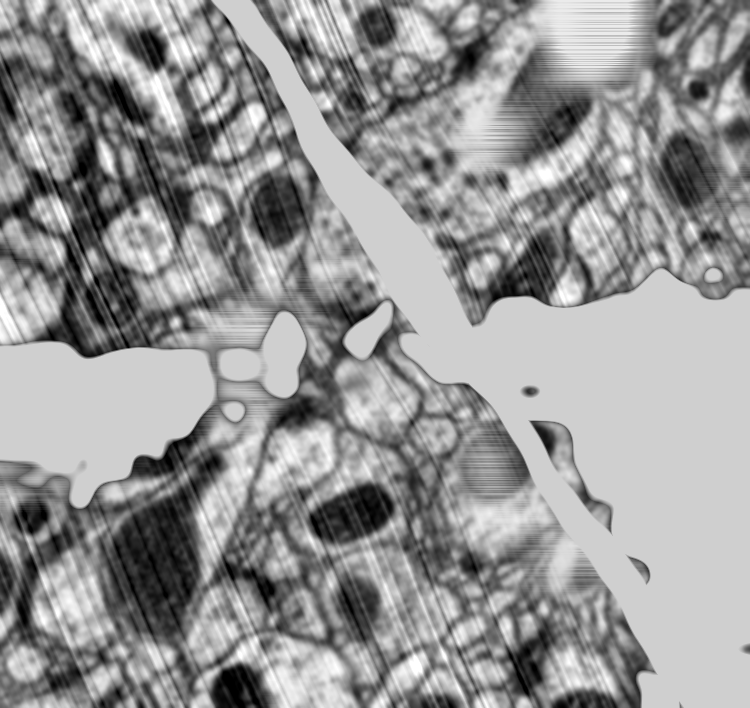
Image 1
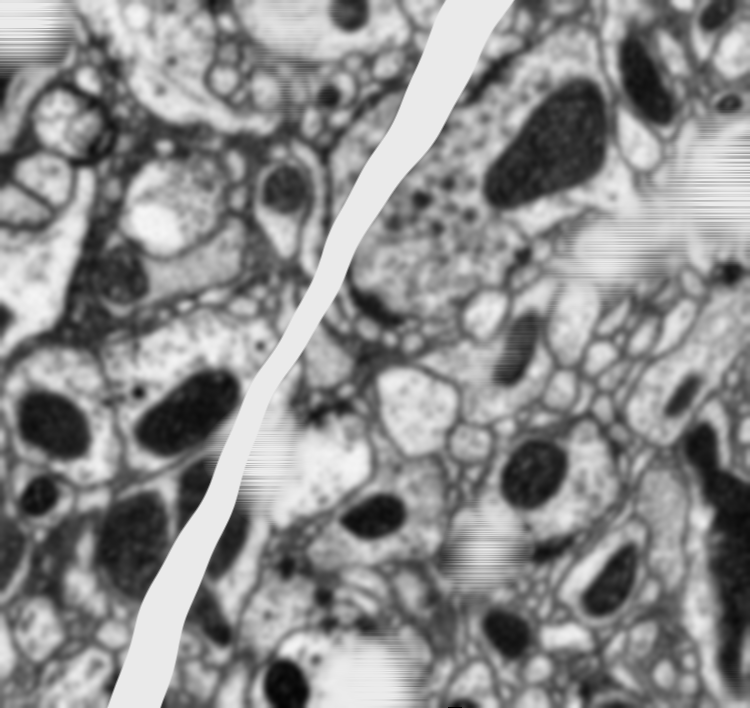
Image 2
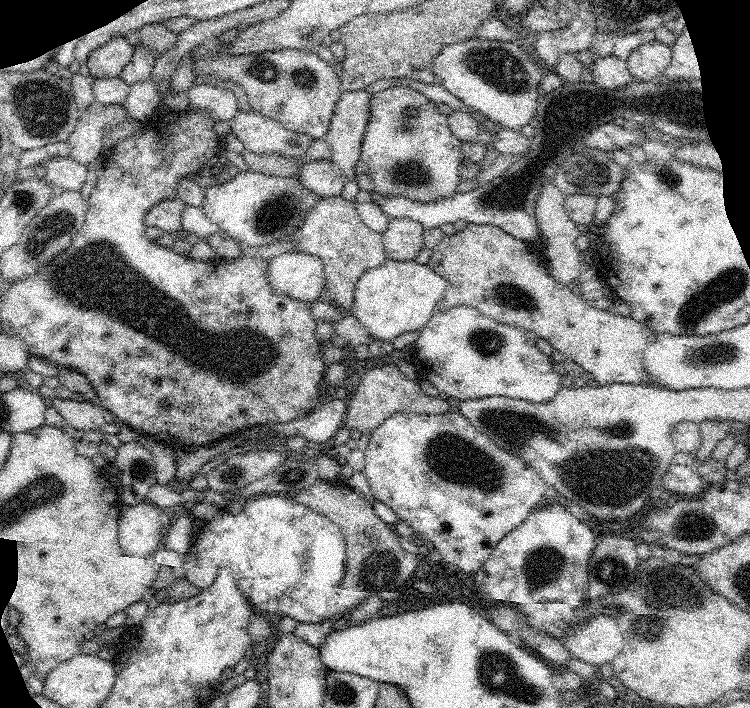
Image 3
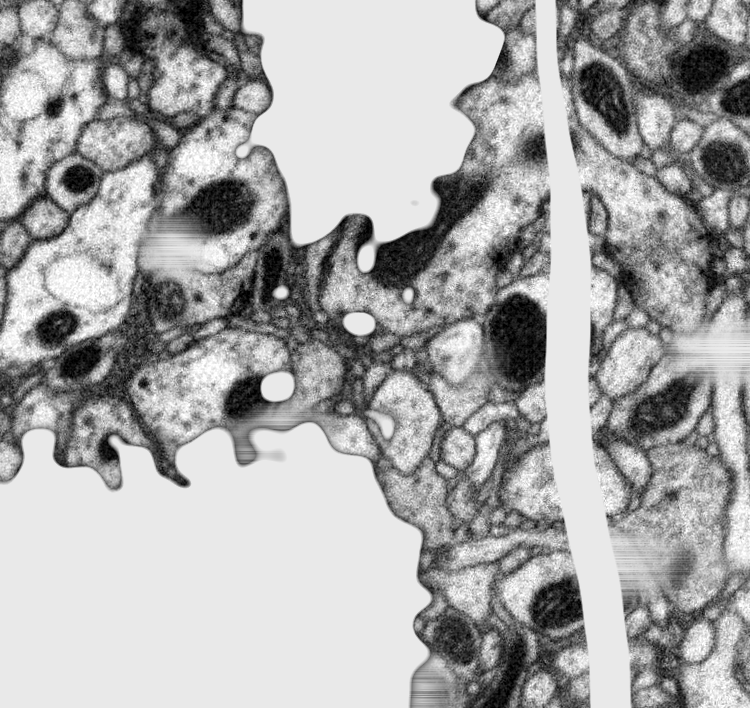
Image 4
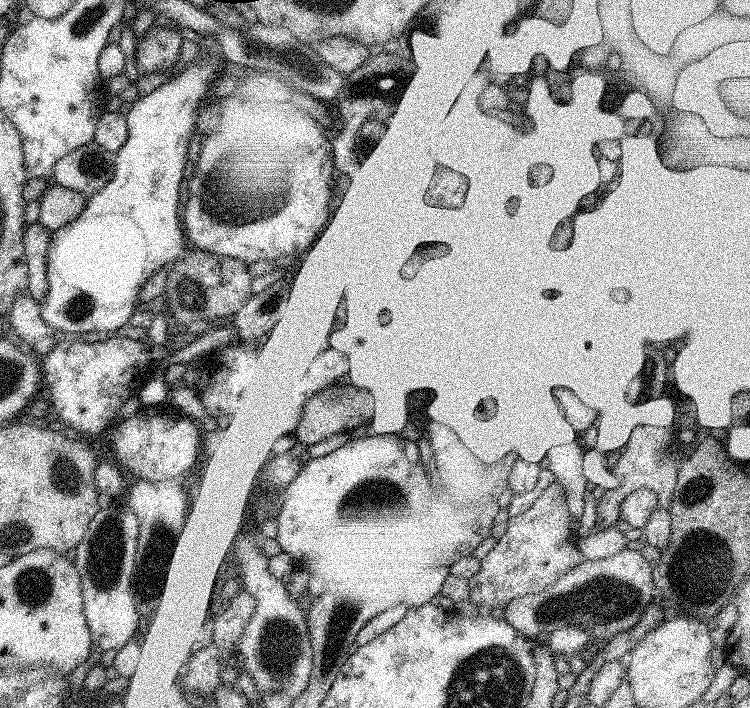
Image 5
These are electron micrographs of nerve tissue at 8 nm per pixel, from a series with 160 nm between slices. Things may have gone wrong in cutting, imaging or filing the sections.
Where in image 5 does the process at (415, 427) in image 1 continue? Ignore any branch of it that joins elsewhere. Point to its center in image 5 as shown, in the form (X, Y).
(524, 476)

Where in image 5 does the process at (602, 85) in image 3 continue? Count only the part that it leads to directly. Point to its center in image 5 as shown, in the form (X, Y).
(605, 681)

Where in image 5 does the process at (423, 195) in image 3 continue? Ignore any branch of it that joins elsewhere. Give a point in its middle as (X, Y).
(635, 512)

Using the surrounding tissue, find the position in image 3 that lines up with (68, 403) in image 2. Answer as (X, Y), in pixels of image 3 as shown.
(520, 591)

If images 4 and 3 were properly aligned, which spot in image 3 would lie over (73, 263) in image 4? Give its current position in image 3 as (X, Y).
(418, 658)

